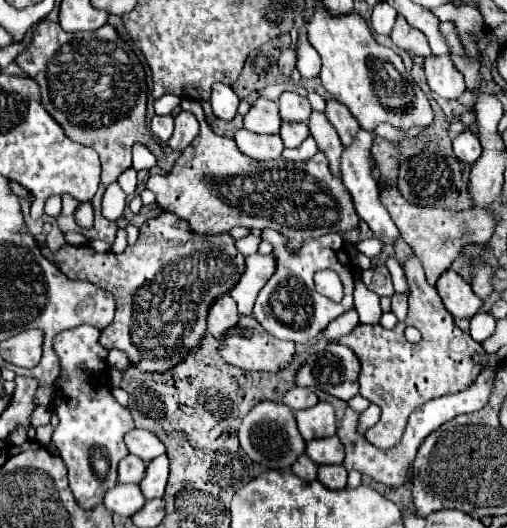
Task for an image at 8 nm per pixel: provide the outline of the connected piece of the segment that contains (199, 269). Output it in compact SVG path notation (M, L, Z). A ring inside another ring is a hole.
M162 212L160 216L148 220L140 228L138 242L128 246L122 254L104 252L98 254L90 246L70 246L64 244L60 250L44 250L44 256L58 266L62 274L66 274L72 280L86 280L94 286L108 290L116 298L116 318L110 326L102 330L100 344L106 350L118 348L128 354L132 364L142 368L144 372L156 372L156 370L168 370L168 366L174 366L184 358L184 354L198 344L206 330L206 310L208 302L216 298L216 294L228 292L244 272L244 256L236 250L234 240L228 234L218 234L216 238L196 238L184 226L182 218L176 218L174 214ZM140 326L140 348L134 340L134 330Z

